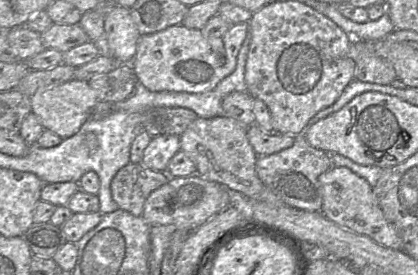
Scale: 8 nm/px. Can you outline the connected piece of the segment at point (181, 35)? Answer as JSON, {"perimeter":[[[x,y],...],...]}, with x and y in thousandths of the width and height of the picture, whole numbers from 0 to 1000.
{"perimeter":[[[579,80],[555,91],[536,124],[538,225],[531,236],[481,109],[452,105],[435,87],[400,98],[373,120],[335,127],[325,196],[311,236],[328,291],[356,331],[488,338],[510,324],[562,255],[567,200],[593,109],[596,80]]]}

